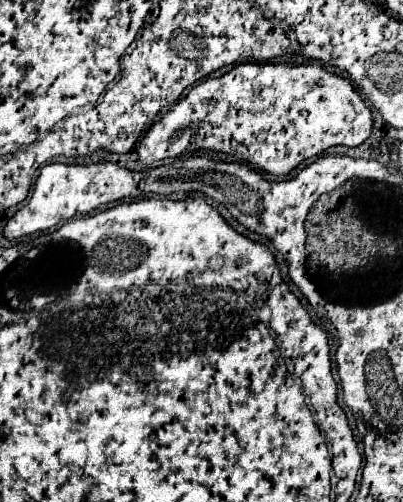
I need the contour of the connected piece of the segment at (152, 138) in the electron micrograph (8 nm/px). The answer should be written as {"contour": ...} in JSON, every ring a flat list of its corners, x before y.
{"contour":[[240,63,232,71,210,77,196,85,186,99,176,103,166,115,162,115,142,137,136,147,138,163,142,169,152,167,156,161,174,159,198,149,236,155,236,159,256,165,272,175,288,175,298,163,320,155,328,147,344,145,358,147,372,135,372,113,362,103,362,97,354,91,348,79,326,71,322,65,284,65,284,63]]}

